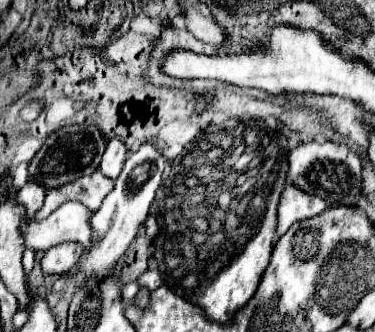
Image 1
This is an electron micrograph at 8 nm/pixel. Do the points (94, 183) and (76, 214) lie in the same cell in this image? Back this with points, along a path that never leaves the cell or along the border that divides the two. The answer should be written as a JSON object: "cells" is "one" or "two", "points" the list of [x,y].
{"cells":"two","points":[[34,219],[36,221],[44,220],[65,202],[70,201],[81,203],[92,213]]}

